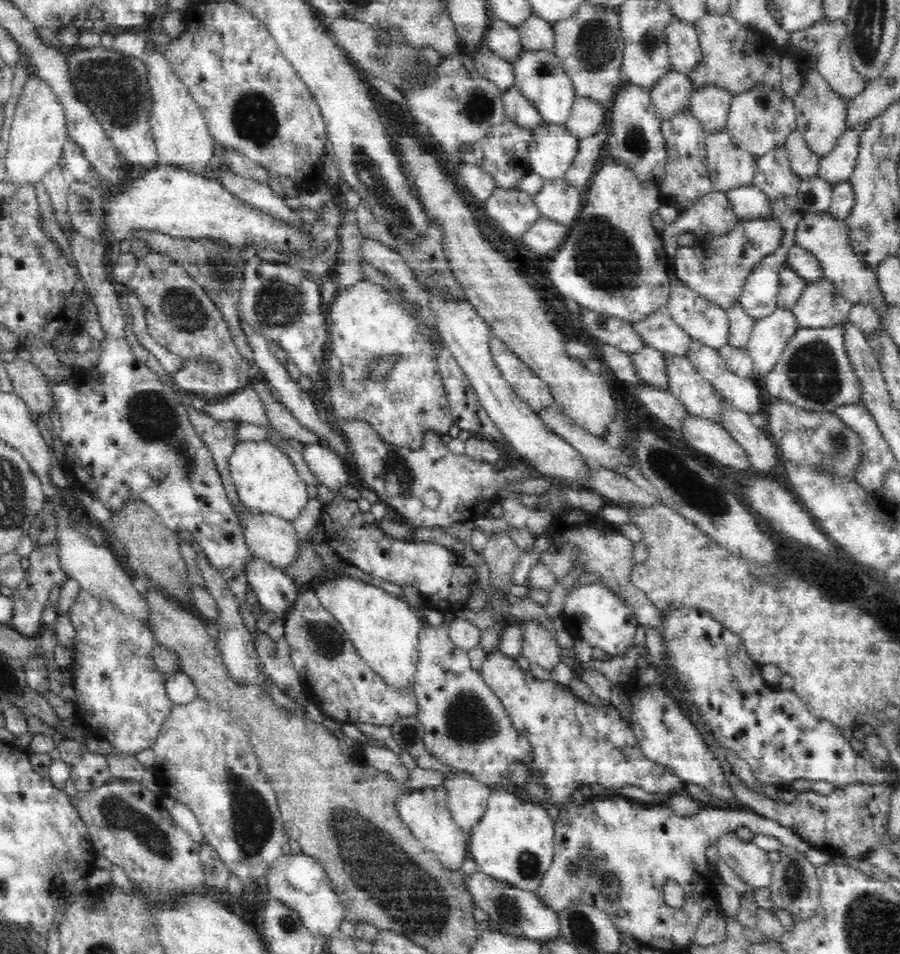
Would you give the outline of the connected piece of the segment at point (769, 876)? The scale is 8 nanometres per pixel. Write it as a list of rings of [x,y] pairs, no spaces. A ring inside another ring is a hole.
[[[733,832],[722,836],[722,838],[718,840],[717,848],[725,868],[730,868],[749,888],[765,889],[771,885],[776,865],[770,860],[768,851],[762,850],[762,848],[759,848],[753,841],[745,842],[741,838],[734,836]]]

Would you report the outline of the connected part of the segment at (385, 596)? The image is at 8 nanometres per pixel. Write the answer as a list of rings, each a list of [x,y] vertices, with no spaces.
[[[350,575],[329,580],[315,590],[324,607],[346,629],[364,665],[374,671],[382,683],[394,693],[414,694],[420,667],[421,612],[411,608],[402,598]]]

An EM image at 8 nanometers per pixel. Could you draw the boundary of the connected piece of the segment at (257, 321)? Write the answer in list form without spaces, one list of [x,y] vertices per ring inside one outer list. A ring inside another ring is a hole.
[[[250,258],[241,268],[242,278],[238,299],[244,317],[266,338],[272,338],[292,358],[303,374],[315,381],[320,370],[326,369],[325,353],[328,326],[321,315],[318,284],[306,279],[302,271],[272,262]]]

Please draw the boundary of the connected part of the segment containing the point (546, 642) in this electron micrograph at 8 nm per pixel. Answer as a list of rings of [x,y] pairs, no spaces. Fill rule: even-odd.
[[[524,622],[524,640],[521,654],[530,666],[538,666],[546,672],[556,672],[561,660],[559,648],[547,630],[537,624]]]

